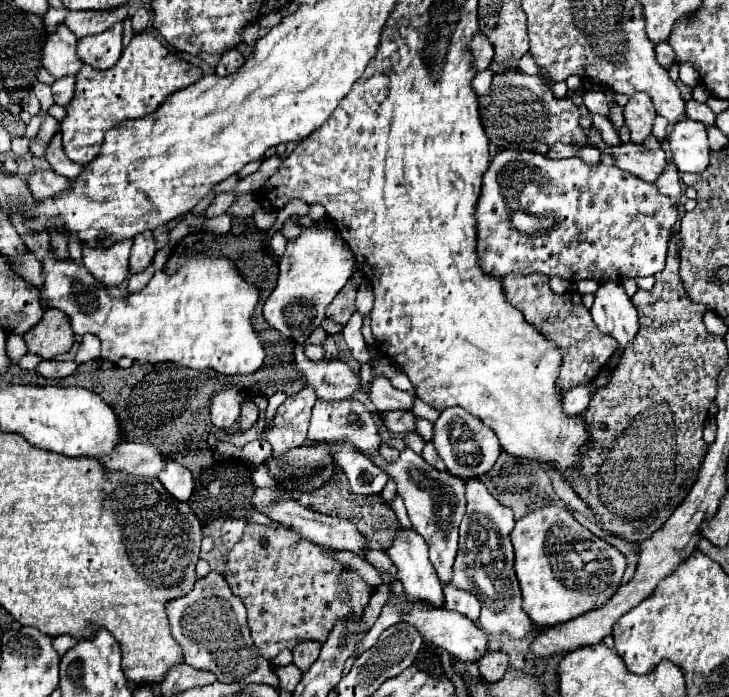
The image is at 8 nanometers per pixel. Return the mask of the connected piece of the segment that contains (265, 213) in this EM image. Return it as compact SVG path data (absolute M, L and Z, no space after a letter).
M258 209L254 213L254 223L258 229L270 229L274 223L276 223L276 213L274 211L268 211L268 209Z

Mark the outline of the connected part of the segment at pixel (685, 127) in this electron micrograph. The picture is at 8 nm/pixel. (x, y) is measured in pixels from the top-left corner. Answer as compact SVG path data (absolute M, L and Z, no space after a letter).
M684 117L670 133L670 149L672 161L678 165L680 173L702 173L710 163L706 125Z

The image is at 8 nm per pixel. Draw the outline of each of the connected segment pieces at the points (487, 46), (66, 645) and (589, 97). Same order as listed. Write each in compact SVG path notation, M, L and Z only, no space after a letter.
M480 31L476 33L476 37L472 37L472 45L468 45L472 49L472 67L476 69L476 73L484 71L494 57L494 49L492 43L488 41L488 37L484 37Z
M62 635L62 637L52 639L52 643L54 643L54 649L58 651L58 655L62 657L64 651L68 651L68 649L72 649L72 645L76 645L76 639L70 635Z
M590 89L590 91L584 91L582 93L582 99L584 99L584 105L588 107L590 113L600 113L600 115L608 115L608 101L606 101L606 95L602 89Z

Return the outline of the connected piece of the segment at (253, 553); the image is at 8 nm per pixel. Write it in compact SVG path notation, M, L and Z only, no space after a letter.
M280 523L246 525L242 539L228 553L224 579L230 585L232 593L246 605L248 627L254 645L268 661L274 659L282 649L294 649L294 645L300 641L318 641L322 645L338 619L352 617L352 613L356 613L356 617L362 617L370 597L376 591L376 587L368 585L356 571L334 559L320 545L300 537L300 533Z

